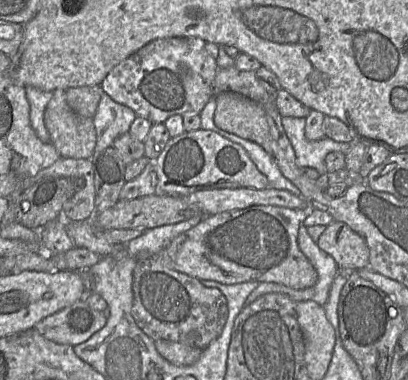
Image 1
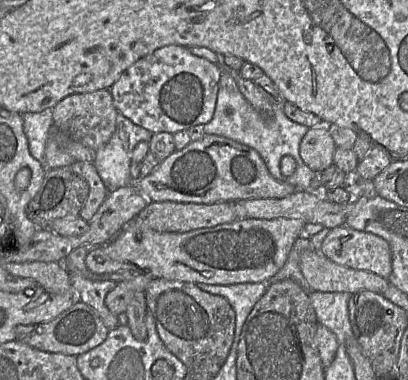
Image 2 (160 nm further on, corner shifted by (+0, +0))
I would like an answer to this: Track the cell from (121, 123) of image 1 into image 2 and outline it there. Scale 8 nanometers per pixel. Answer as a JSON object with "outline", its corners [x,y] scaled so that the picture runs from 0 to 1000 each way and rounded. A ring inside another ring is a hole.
{"outline":[[[289,295],[282,345],[260,382],[235,397],[230,437],[267,505],[326,484],[319,463],[324,397],[346,371],[365,374],[375,350],[328,326],[319,313]]]}

